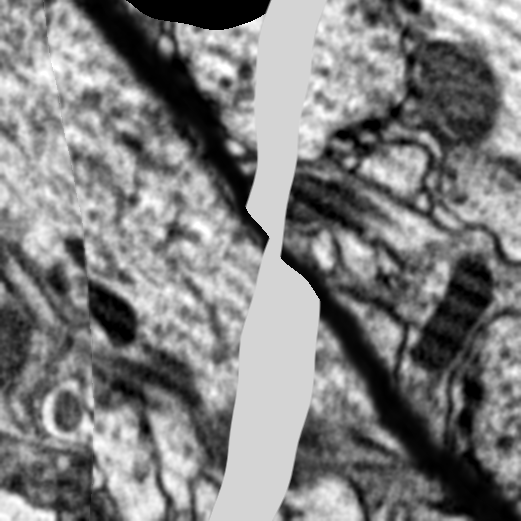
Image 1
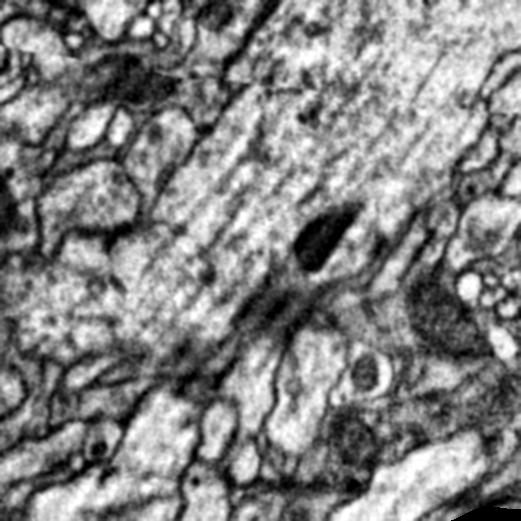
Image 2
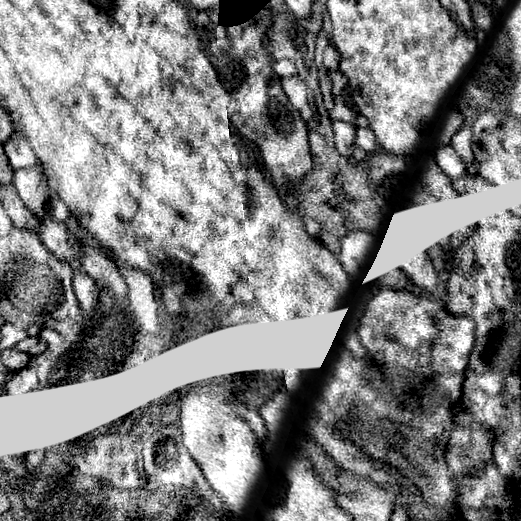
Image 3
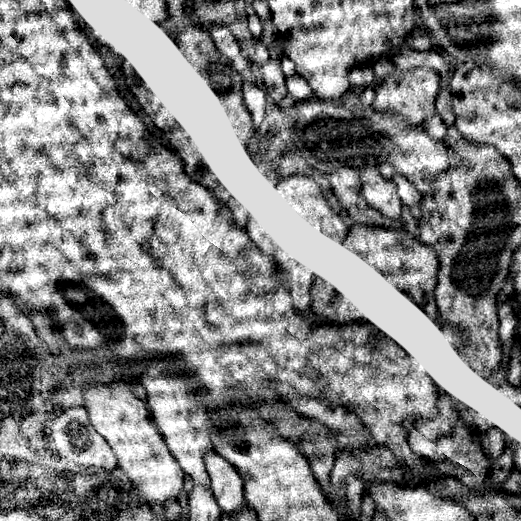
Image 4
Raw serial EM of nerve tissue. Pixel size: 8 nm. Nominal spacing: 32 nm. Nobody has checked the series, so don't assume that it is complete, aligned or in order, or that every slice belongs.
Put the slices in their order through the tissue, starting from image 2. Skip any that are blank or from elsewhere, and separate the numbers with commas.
2, 1, 4, 3

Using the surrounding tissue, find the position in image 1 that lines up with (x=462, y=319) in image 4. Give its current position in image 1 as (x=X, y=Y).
(x=416, y=402)

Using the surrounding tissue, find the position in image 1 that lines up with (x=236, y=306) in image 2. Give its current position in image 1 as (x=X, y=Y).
(x=193, y=382)

